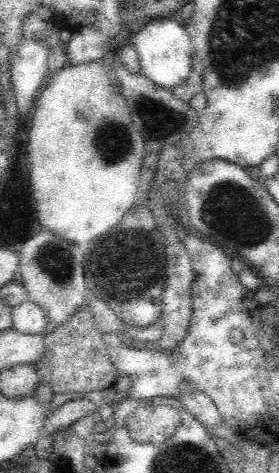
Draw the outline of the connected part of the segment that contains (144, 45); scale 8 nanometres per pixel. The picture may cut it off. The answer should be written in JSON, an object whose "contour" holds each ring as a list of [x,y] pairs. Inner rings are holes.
{"contour":[[[174,20],[150,22],[144,28],[140,28],[128,42],[136,49],[140,73],[160,88],[173,89],[184,83],[192,70],[194,55],[192,38],[182,22],[180,24]]]}

